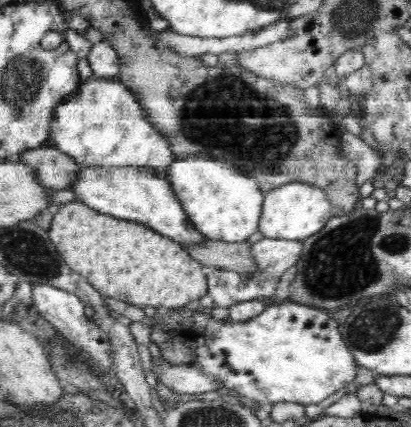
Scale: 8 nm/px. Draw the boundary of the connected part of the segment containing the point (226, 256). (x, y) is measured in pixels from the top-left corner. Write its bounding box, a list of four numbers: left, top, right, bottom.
[182,238,257,273]

